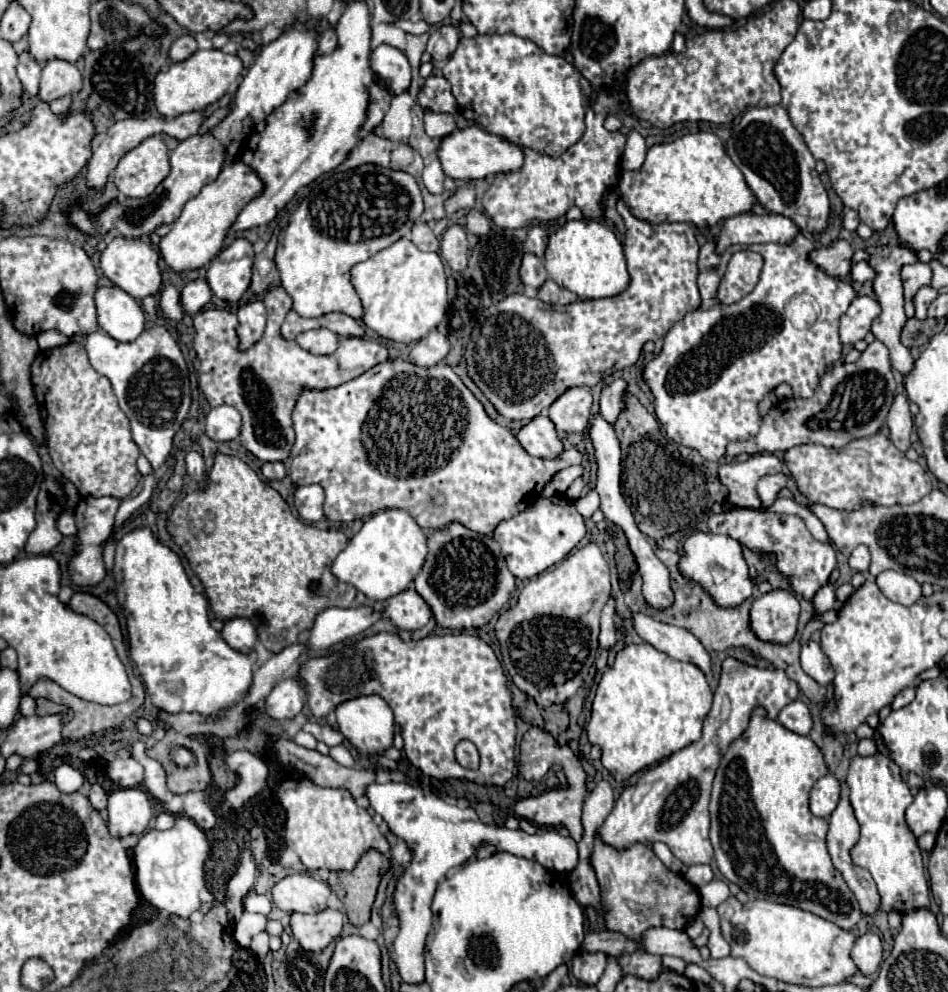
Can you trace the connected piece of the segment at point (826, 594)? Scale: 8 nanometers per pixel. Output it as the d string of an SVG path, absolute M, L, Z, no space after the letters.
M825 584L813 598L813 606L817 612L825 612L829 608L833 608L835 604L835 586L833 584Z

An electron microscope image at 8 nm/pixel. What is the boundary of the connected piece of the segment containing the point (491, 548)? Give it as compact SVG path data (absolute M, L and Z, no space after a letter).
M457 522L437 530L427 544L429 554L421 574L415 578L415 590L433 608L439 626L461 630L487 624L515 590L515 576L507 570L499 544Z

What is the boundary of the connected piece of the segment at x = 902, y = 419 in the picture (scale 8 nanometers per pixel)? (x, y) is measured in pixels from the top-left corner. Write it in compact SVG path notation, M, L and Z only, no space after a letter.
M897 394L895 402L887 416L887 426L891 430L891 442L901 450L907 452L911 448L911 430L913 430L913 414L909 412L909 400L905 394Z

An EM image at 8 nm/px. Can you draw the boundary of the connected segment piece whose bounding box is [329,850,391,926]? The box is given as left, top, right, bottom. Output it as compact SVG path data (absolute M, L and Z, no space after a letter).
M367 850L351 872L331 872L331 890L343 902L353 926L363 926L369 920L381 876L389 866L389 858L379 850Z

